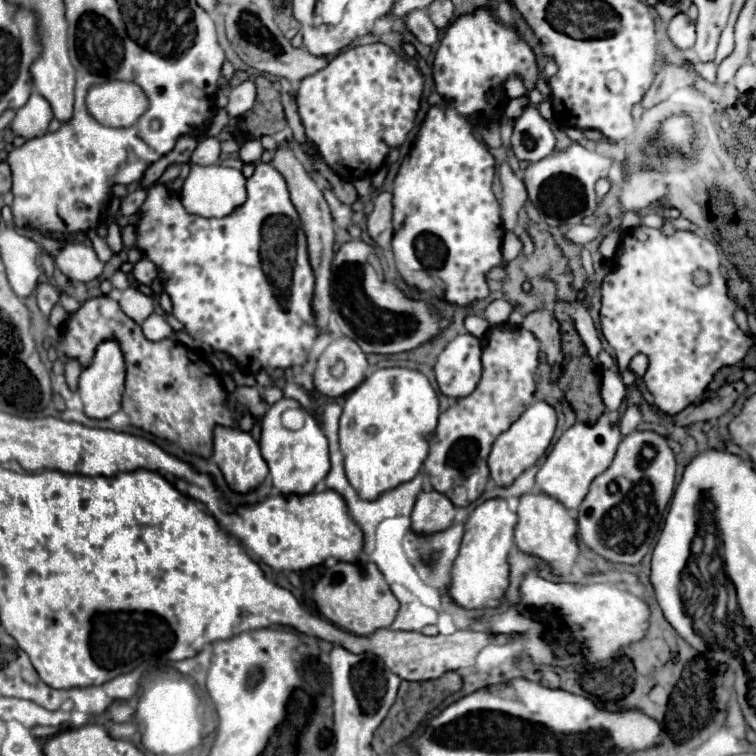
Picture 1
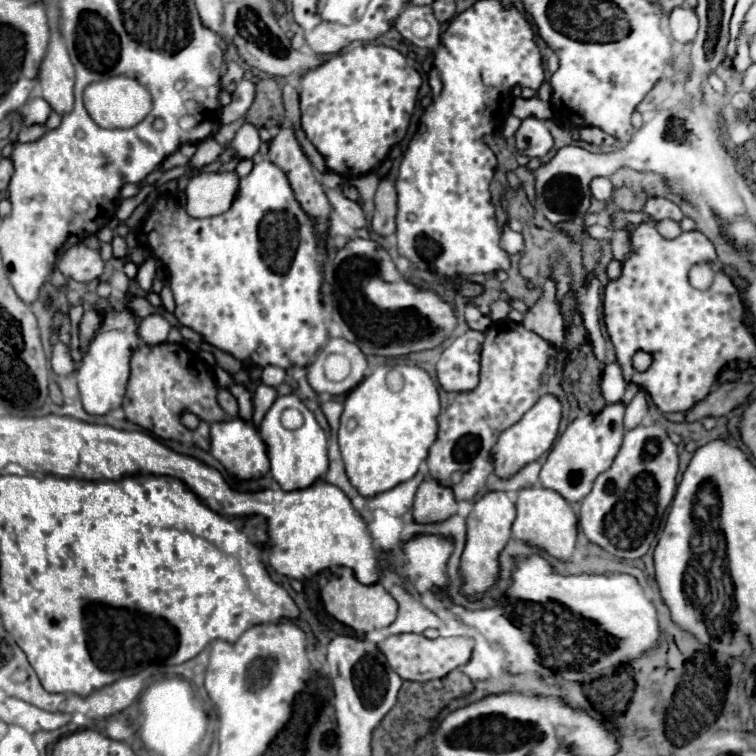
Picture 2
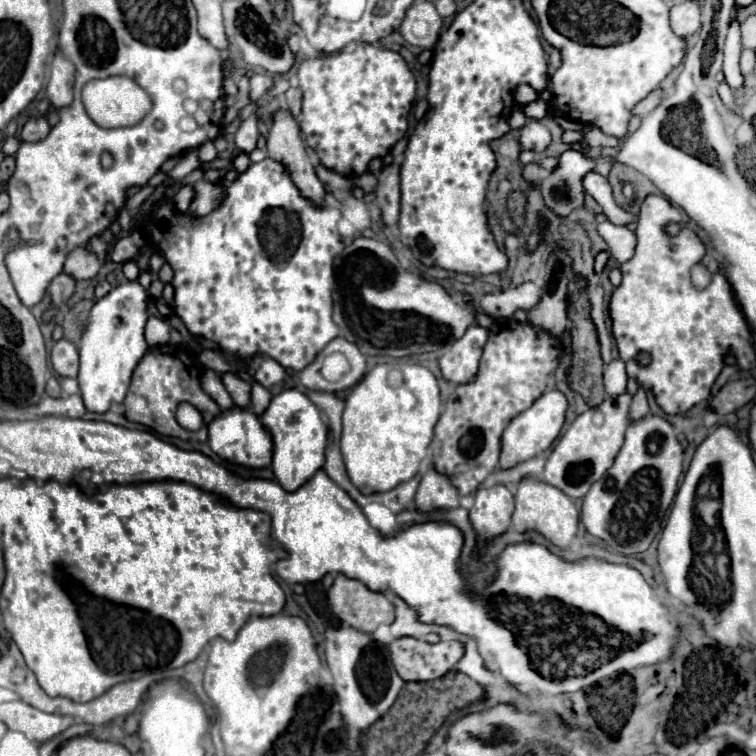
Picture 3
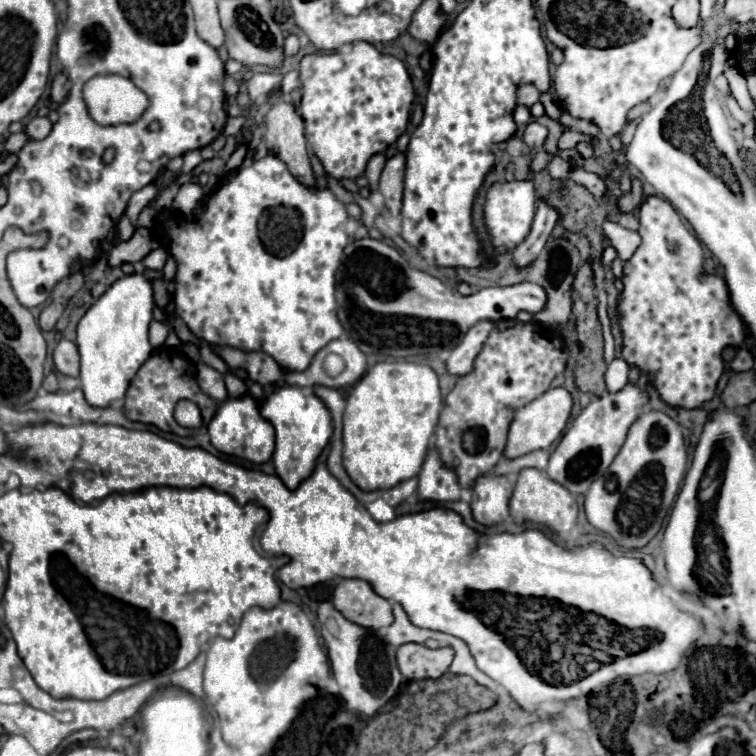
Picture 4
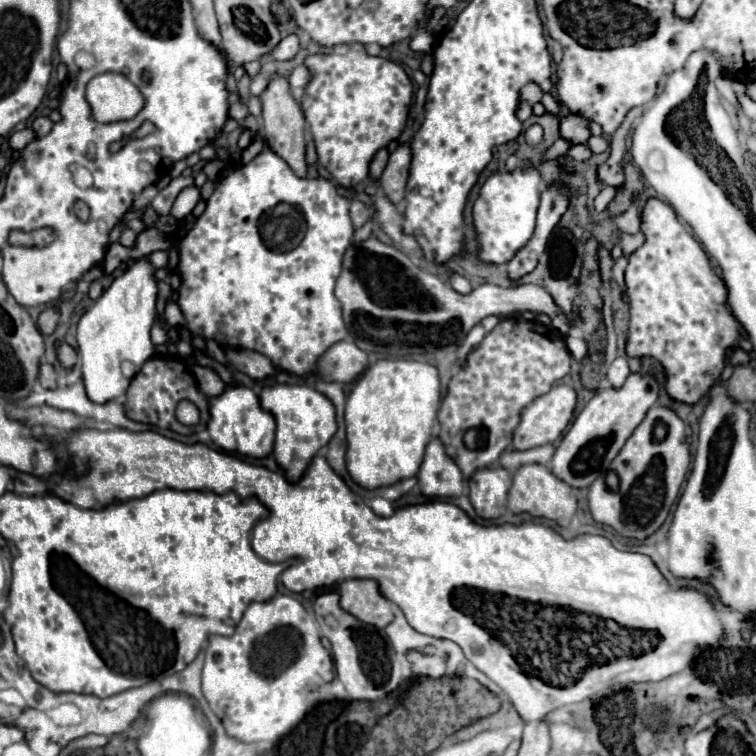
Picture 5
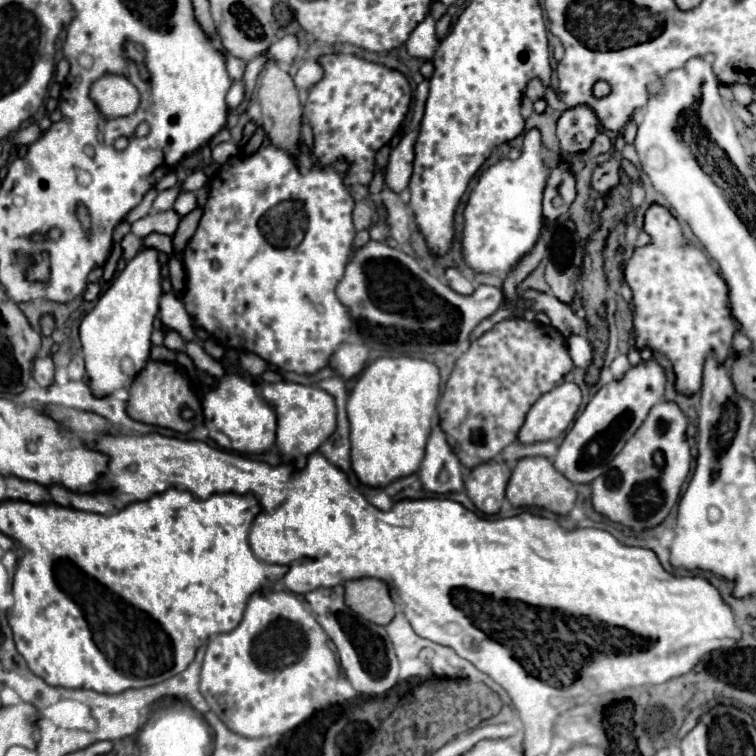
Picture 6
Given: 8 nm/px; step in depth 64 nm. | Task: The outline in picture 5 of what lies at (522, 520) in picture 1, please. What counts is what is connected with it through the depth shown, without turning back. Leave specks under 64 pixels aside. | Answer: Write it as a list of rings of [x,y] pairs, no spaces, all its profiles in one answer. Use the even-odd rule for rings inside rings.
[[[524,464],[516,470],[512,488],[508,490],[508,508],[514,514],[528,512],[532,516],[556,520],[560,526],[568,526],[576,512],[576,494],[572,486],[564,484],[564,480],[554,476],[552,470],[548,470],[544,464]]]

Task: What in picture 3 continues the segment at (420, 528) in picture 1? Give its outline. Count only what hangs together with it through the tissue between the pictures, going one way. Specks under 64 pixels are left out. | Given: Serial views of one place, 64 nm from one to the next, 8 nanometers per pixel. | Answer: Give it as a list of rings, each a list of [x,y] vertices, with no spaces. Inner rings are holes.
[[[434,464],[428,466],[426,474],[420,480],[418,492],[416,492],[416,506],[424,512],[446,506],[446,508],[456,508],[458,506],[458,490],[452,486],[450,478],[444,476],[434,468]]]

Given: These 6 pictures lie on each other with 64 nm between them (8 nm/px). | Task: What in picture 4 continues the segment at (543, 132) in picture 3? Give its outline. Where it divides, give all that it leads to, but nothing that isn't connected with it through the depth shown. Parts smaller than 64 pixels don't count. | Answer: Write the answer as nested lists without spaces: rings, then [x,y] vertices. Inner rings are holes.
[[[530,122],[528,126],[526,126],[526,132],[524,132],[524,140],[526,140],[526,144],[530,144],[530,146],[542,146],[542,142],[546,140],[546,136],[548,136],[548,130],[542,126],[542,124],[538,124],[538,122]]]

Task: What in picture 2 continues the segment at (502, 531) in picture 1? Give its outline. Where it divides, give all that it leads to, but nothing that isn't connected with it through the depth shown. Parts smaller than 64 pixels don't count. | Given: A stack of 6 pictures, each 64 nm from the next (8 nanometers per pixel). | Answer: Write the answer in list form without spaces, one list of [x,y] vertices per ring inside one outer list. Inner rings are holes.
[[[486,492],[474,502],[474,510],[466,518],[468,540],[466,540],[466,548],[464,548],[462,564],[460,564],[460,570],[464,576],[462,594],[468,596],[470,600],[480,598],[482,592],[496,582],[498,554],[510,540],[510,534],[512,534],[510,528],[512,528],[514,516],[516,516],[516,508],[506,492]]]

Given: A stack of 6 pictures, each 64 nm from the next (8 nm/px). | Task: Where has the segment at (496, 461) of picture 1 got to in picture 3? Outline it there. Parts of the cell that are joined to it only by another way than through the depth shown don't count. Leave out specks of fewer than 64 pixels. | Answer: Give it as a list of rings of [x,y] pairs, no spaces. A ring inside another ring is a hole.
[[[550,390],[544,392],[528,410],[520,412],[504,430],[502,436],[502,452],[500,452],[500,466],[510,468],[522,460],[528,460],[532,456],[542,454],[552,446],[552,442],[558,438],[564,420],[566,420],[566,410],[568,410],[568,400],[560,390]]]

